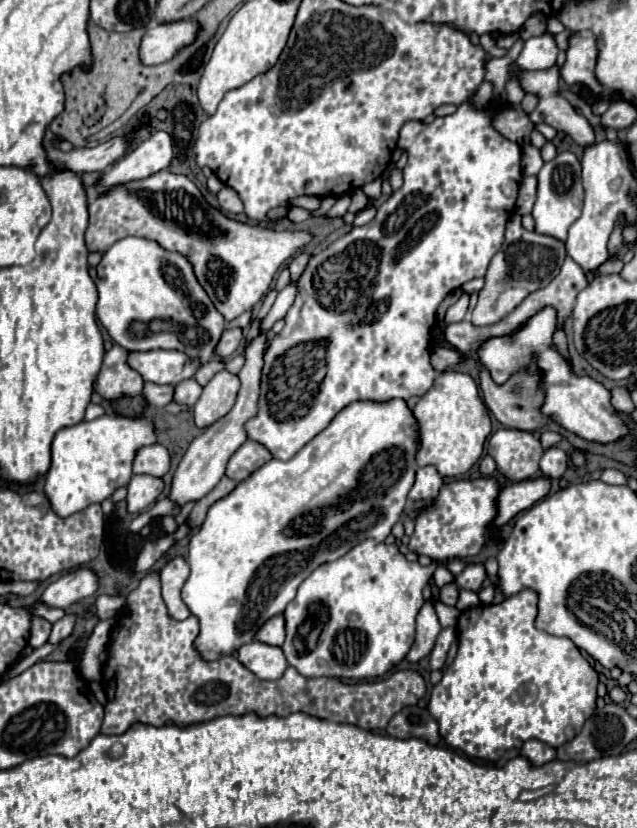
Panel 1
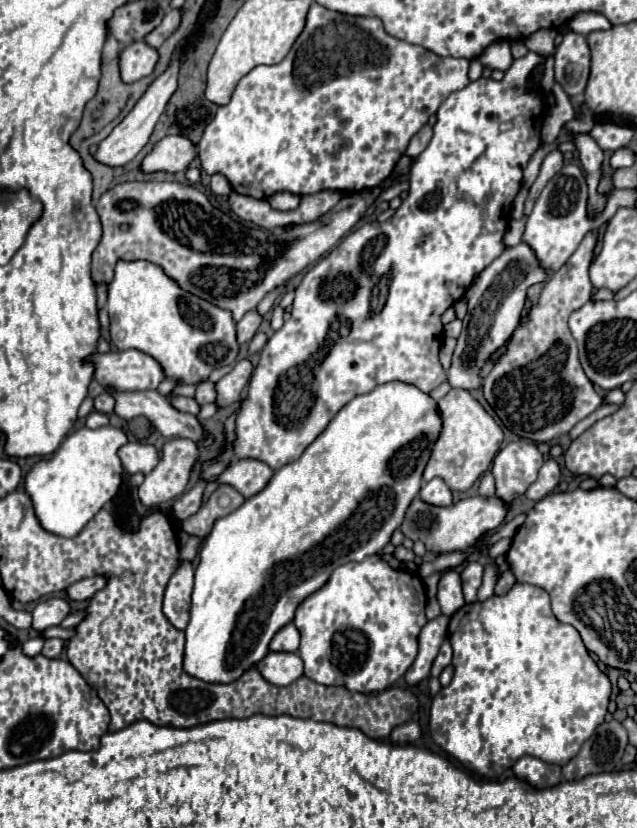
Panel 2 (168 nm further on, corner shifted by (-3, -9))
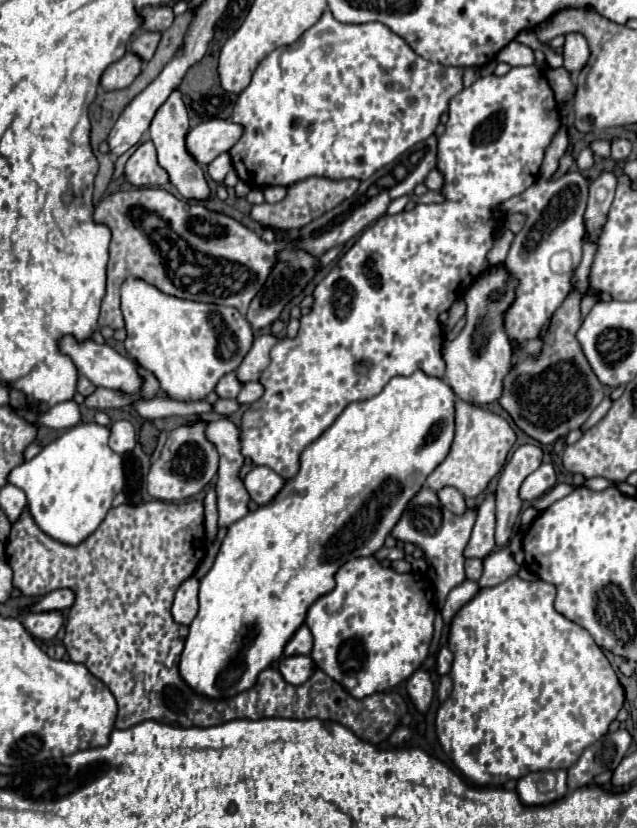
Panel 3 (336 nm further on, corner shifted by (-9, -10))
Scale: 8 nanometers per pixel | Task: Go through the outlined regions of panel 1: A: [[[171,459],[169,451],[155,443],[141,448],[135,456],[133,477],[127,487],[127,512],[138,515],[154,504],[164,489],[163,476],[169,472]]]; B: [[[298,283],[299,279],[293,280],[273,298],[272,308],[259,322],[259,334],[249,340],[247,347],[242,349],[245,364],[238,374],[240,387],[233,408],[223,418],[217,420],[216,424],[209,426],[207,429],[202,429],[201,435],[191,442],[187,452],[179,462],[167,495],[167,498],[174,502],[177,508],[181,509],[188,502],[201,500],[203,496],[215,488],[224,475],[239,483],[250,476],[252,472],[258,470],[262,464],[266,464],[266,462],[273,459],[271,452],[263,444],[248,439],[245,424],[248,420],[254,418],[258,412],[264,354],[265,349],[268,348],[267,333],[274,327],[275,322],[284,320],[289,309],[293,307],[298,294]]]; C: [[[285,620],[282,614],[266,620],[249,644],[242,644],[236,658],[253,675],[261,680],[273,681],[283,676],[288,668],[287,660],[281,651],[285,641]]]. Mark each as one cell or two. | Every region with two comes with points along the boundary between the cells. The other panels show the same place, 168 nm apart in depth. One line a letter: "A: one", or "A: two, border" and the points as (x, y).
A: two, border (134, 475), (145, 473), (161, 478)
B: two, border (248, 439), (228, 459), (224, 471), (225, 474)
C: two, border (253, 639), (267, 643), (280, 647)

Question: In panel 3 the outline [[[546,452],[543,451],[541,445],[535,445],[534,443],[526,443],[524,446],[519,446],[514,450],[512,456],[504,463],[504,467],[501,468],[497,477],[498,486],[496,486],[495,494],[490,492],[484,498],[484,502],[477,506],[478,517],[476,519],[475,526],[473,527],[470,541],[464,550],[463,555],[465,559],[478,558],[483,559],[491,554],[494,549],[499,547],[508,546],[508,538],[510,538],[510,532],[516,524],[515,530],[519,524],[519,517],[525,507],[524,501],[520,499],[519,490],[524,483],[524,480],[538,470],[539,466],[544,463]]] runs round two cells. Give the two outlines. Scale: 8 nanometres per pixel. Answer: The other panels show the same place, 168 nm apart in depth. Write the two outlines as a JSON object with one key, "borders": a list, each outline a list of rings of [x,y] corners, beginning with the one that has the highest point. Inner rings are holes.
{"borders":[[[[526,443],[524,446],[519,446],[514,450],[512,456],[507,459],[507,462],[504,463],[504,467],[501,468],[499,475],[497,477],[498,486],[496,486],[496,526],[495,526],[495,541],[497,547],[508,546],[508,538],[510,538],[510,532],[516,524],[515,530],[519,524],[519,517],[521,512],[525,507],[524,501],[520,499],[519,490],[524,483],[524,480],[538,470],[539,466],[544,463],[545,458],[542,458],[542,455],[546,456],[546,452],[543,451],[541,445],[535,445],[534,443]]],[[[490,492],[483,501],[477,506],[478,517],[463,553],[465,559],[483,559],[498,548],[495,541],[496,495]]]]}

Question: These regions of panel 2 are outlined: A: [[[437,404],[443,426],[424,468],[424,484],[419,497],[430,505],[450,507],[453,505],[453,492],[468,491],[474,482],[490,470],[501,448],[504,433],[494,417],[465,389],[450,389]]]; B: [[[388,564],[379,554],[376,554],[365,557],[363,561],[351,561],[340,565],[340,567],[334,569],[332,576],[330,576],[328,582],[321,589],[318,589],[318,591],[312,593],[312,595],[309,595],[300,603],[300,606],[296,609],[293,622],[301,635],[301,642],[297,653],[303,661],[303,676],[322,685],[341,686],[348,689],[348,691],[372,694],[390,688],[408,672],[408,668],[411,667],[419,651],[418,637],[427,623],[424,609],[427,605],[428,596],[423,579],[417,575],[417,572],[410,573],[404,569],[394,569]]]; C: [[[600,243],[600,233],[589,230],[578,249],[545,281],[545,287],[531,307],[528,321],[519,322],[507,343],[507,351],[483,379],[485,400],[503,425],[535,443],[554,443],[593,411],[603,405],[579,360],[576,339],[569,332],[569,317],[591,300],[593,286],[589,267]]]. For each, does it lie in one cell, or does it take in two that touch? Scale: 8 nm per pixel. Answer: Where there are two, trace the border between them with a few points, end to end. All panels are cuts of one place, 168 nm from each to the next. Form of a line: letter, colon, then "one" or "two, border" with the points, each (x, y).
A: two, border (424, 483), (437, 476), (452, 492)
B: one
C: one

